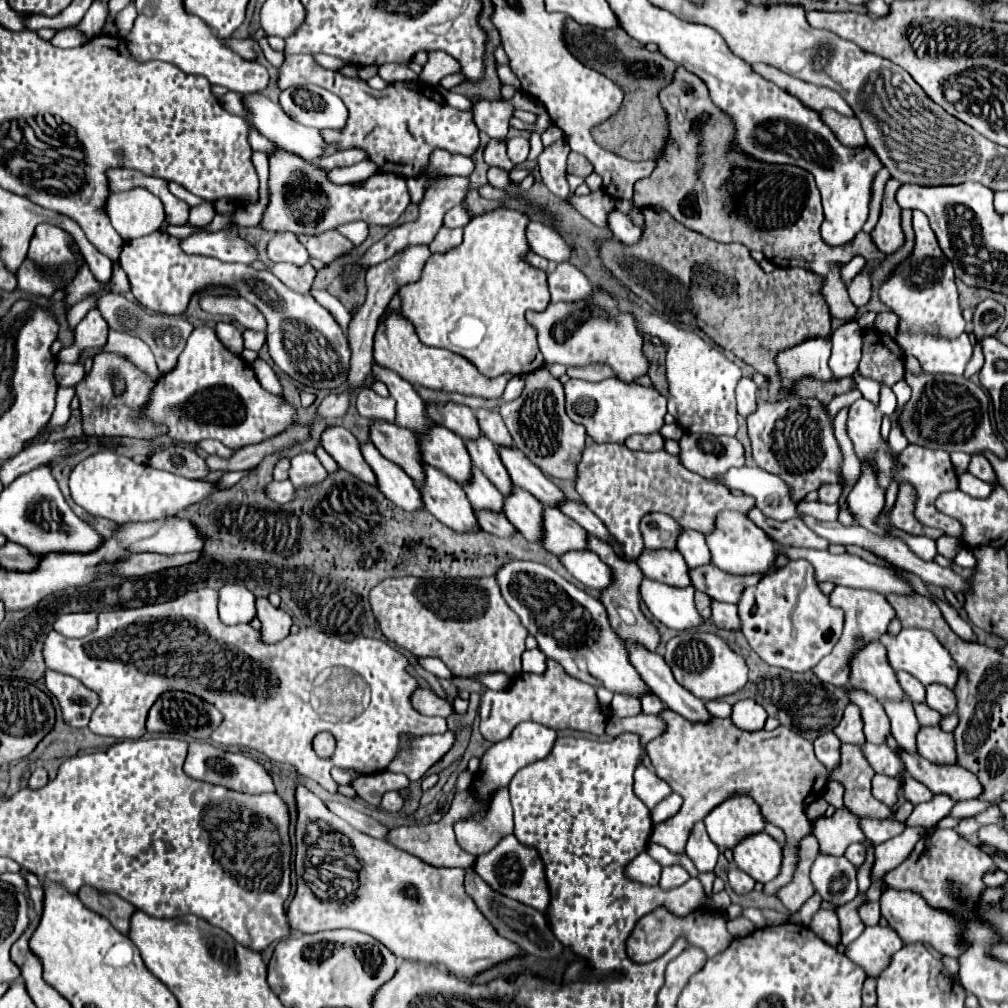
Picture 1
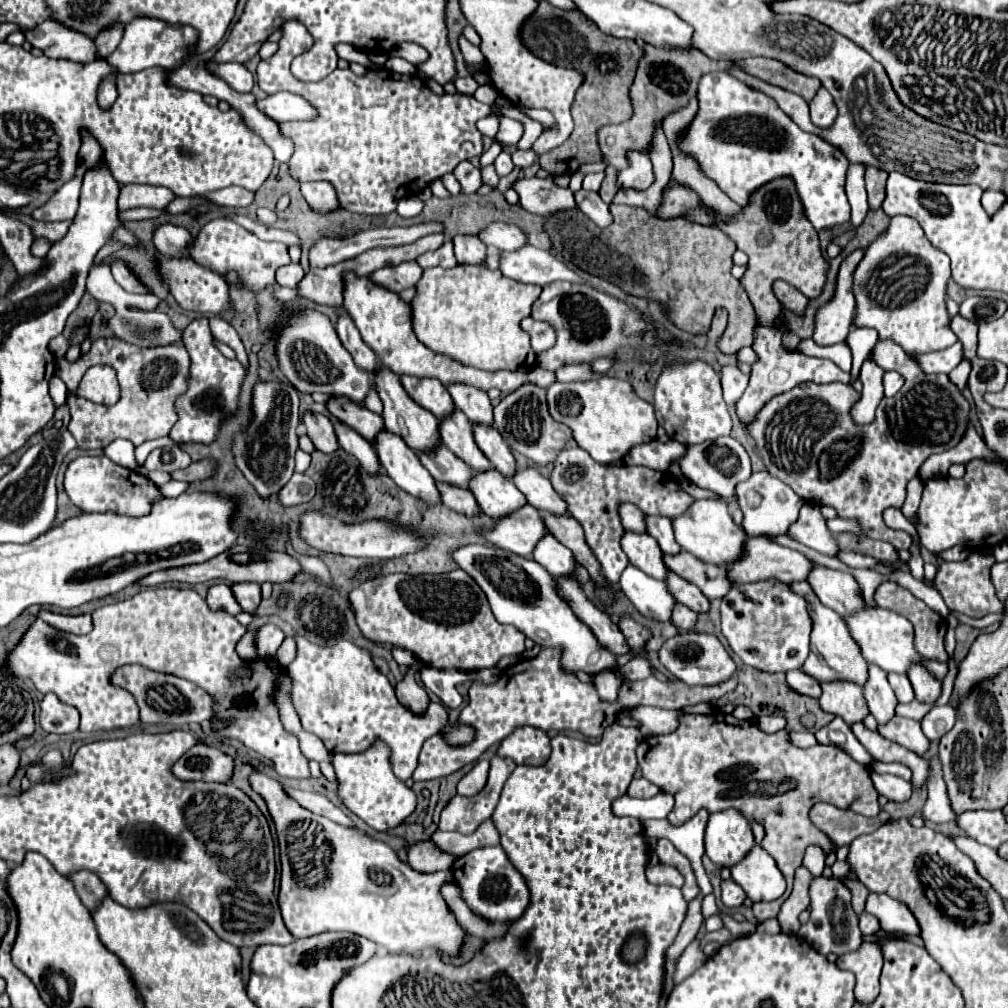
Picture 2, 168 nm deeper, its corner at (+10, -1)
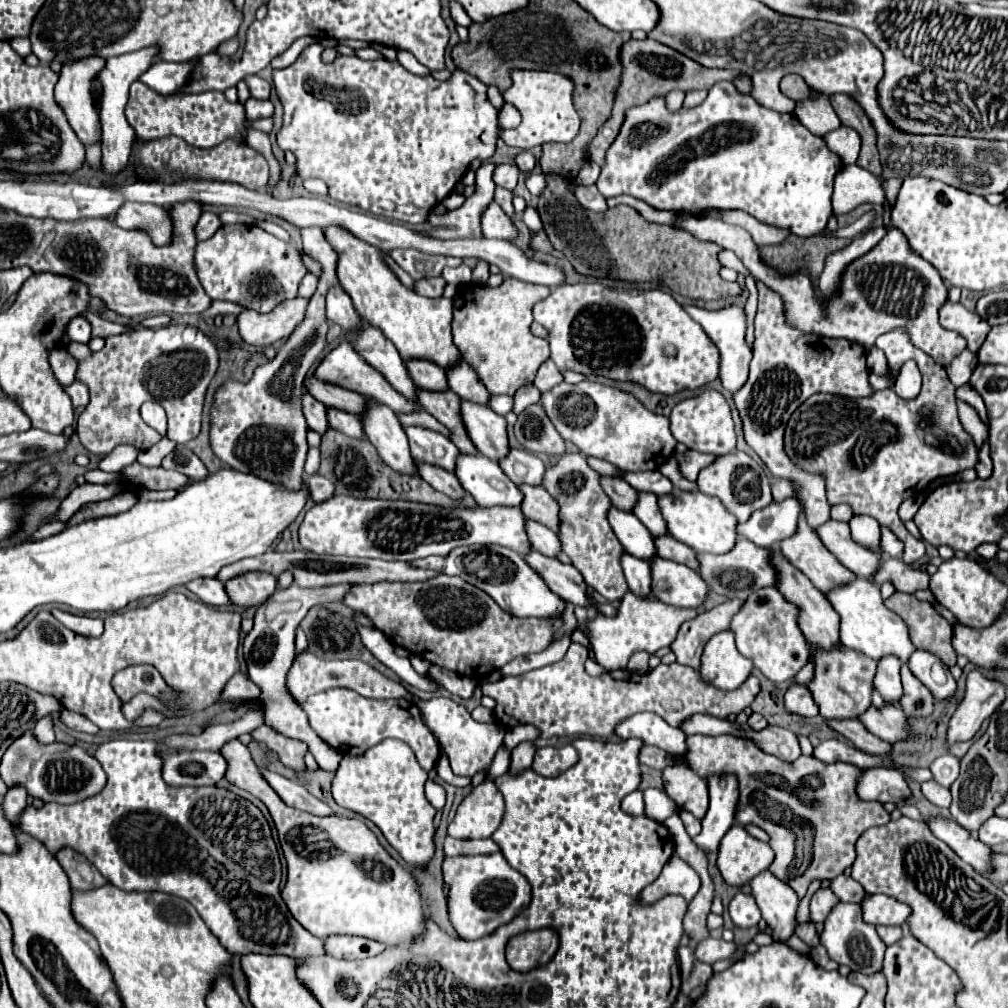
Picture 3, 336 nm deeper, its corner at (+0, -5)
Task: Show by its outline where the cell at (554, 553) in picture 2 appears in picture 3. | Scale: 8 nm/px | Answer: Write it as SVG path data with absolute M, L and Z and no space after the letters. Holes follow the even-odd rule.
M528 519L528 537L530 537L532 547L538 553L544 553L546 557L558 557L562 553L562 543L558 535L532 519Z

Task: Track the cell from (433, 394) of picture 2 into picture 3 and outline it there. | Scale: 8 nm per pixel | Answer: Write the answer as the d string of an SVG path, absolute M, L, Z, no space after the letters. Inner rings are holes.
M408 361L408 373L412 381L422 389L422 391L436 391L442 393L448 387L448 377L444 369L436 369L436 365L428 365L428 361Z

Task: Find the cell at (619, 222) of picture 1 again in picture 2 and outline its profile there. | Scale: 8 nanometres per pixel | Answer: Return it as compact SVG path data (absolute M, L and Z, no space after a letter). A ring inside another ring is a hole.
M580 189L580 191L574 193L574 199L576 199L576 207L578 207L582 213L586 213L598 227L608 227L608 225L612 223L610 209L608 209L608 205L600 199L598 193Z

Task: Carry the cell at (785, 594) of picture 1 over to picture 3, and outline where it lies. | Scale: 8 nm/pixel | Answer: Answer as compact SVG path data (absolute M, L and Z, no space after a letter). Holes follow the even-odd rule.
M764 587L748 595L740 611L730 621L730 631L736 637L738 651L748 657L770 681L790 681L810 657L810 647L798 625L800 609L780 595L778 587Z

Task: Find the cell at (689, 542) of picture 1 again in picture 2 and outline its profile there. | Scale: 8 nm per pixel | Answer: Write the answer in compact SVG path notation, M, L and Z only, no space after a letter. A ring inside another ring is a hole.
M646 515L646 533L652 535L660 549L668 555L674 555L680 551L680 545L674 541L674 533L672 533L672 521L666 517L654 517L654 515Z

